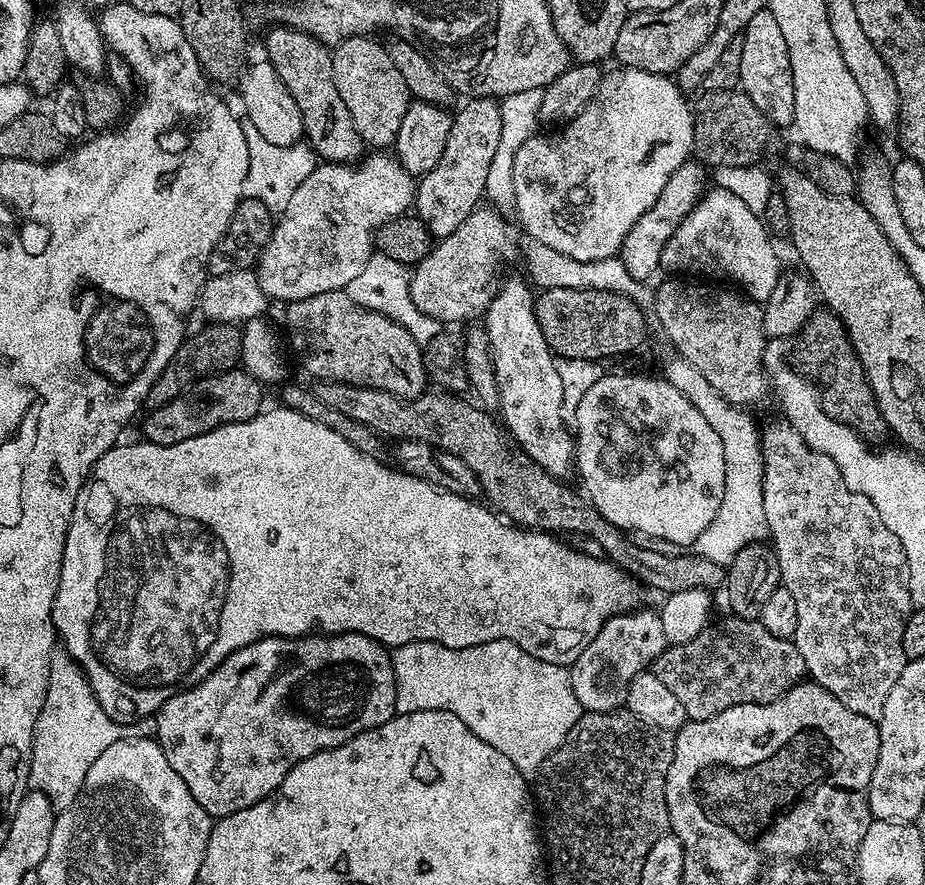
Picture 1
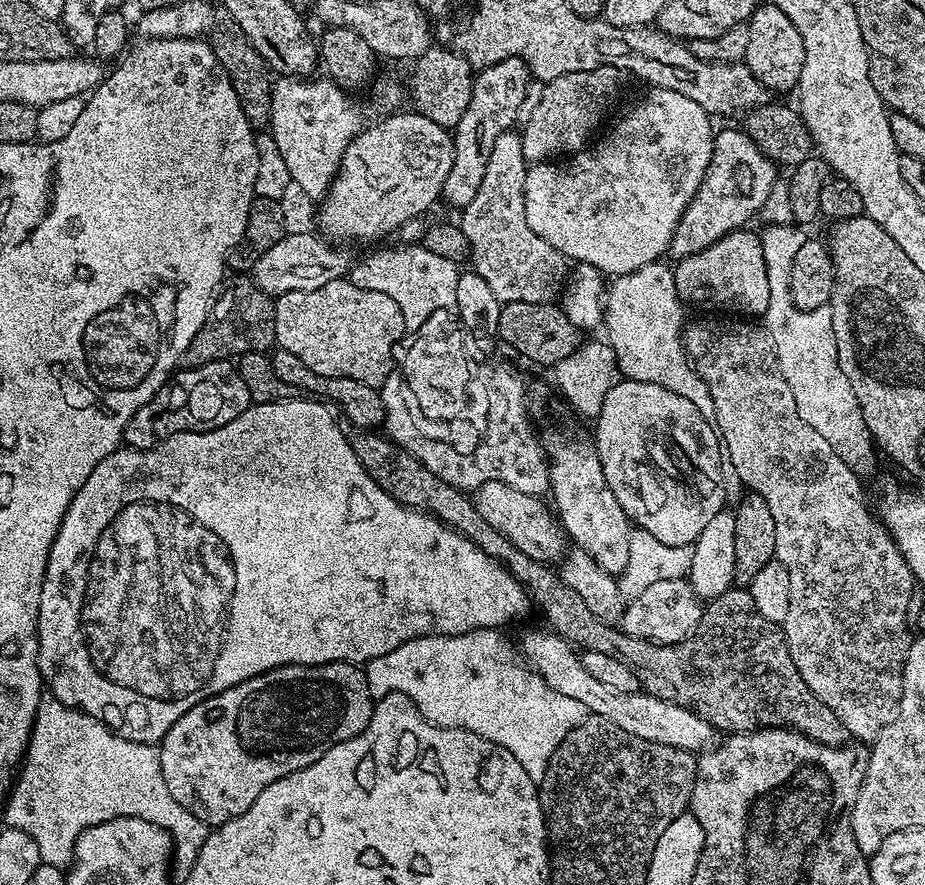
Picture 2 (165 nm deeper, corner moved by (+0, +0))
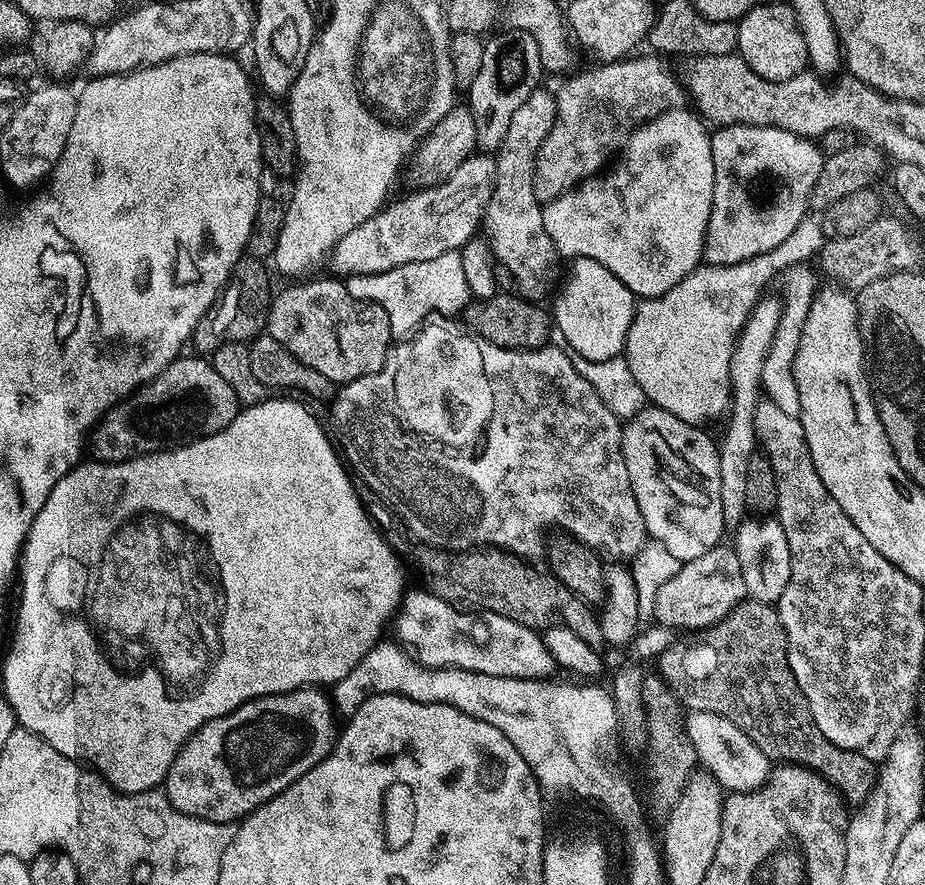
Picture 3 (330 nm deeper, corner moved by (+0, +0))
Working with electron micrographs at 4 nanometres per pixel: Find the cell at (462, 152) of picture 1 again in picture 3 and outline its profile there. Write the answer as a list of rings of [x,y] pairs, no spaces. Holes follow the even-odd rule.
[[[517,28],[503,31],[484,40],[482,70],[478,70],[478,78],[474,78],[466,90],[466,106],[474,114],[476,146],[484,154],[495,153],[500,147],[502,138],[506,138],[506,130],[510,130],[510,118],[514,118],[518,106],[522,106],[522,102],[526,102],[526,98],[530,98],[534,89],[542,84],[538,42]]]

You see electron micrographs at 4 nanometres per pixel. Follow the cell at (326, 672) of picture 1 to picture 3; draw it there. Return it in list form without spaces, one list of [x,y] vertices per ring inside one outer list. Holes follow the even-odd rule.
[[[319,687],[299,688],[293,692],[287,692],[286,694],[274,694],[273,696],[254,698],[250,702],[238,706],[238,710],[234,710],[222,718],[214,718],[210,722],[206,722],[176,751],[174,762],[170,766],[168,776],[162,785],[162,791],[164,795],[167,796],[168,801],[172,803],[172,807],[179,810],[182,814],[209,820],[215,824],[232,824],[233,822],[239,822],[243,820],[245,816],[249,816],[258,806],[262,806],[270,798],[277,796],[283,788],[290,786],[298,778],[302,778],[302,774],[306,774],[306,770],[318,766],[318,762],[325,760],[328,753],[332,750],[332,745],[336,743],[338,735],[338,724],[336,728],[336,720],[338,721],[338,712],[333,705],[331,695]]]

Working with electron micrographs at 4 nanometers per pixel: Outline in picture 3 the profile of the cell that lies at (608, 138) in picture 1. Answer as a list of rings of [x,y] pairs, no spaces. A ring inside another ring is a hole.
[[[684,106],[671,108],[668,112],[663,112],[658,118],[647,120],[643,126],[634,129],[628,135],[628,140],[620,149],[611,167],[590,177],[589,180],[584,180],[581,184],[577,184],[575,188],[563,192],[558,198],[554,198],[548,204],[543,205],[542,222],[546,226],[546,234],[550,234],[556,251],[560,253],[561,257],[575,258],[581,256],[582,258],[594,258],[594,262],[602,262],[602,266],[606,266],[606,270],[610,270],[610,274],[614,274],[614,278],[621,280],[637,298],[666,294],[666,290],[678,286],[678,282],[682,282],[682,278],[690,275],[702,264],[704,259],[704,235],[710,222],[710,210],[714,198],[714,154],[712,153],[709,125],[695,111],[687,112],[686,109],[687,107]]]

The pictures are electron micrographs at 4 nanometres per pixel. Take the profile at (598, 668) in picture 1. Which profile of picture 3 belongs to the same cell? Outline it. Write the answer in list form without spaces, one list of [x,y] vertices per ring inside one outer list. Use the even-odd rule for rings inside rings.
[[[721,542],[716,547],[706,550],[702,558],[685,560],[680,565],[678,574],[670,578],[654,594],[656,600],[655,623],[666,628],[700,628],[707,630],[724,616],[728,615],[735,604],[748,596],[746,582],[742,582],[742,562],[738,558],[735,547]]]

